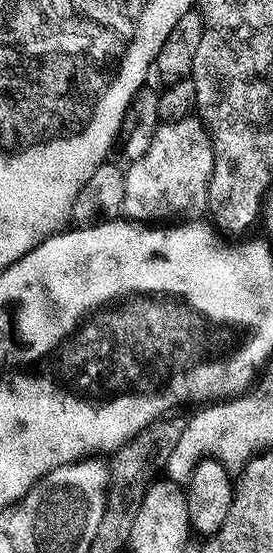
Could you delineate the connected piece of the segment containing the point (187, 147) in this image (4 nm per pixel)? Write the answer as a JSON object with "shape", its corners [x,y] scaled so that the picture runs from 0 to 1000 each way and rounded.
{"shape":[[[700,208],[656,219],[612,219],[582,224],[557,259],[513,288],[473,293],[458,307],[454,367],[447,385],[480,400],[509,403],[608,403],[619,392],[637,396],[725,396],[762,378],[762,338],[784,307],[784,262],[751,226],[722,210]]]}

